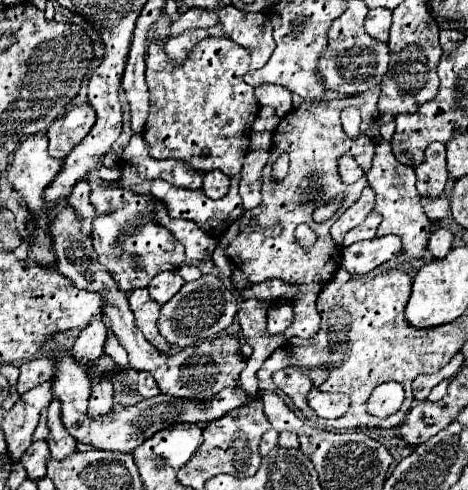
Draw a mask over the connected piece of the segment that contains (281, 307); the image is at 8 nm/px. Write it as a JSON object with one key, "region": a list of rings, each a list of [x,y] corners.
{"region":[[[279,300],[279,302],[275,302],[271,306],[267,318],[269,318],[269,322],[267,322],[269,336],[271,334],[279,334],[279,332],[283,332],[293,322],[293,308],[291,308],[291,304]]]}

